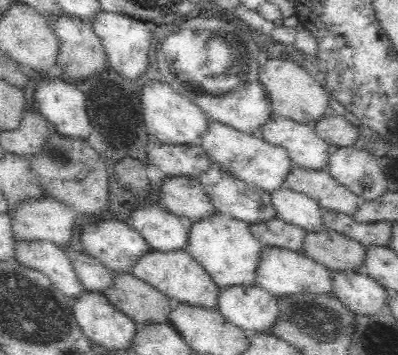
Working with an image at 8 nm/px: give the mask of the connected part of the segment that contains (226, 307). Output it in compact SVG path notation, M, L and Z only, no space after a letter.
M258 284L221 288L217 308L222 316L247 334L271 333L280 317L277 297Z

